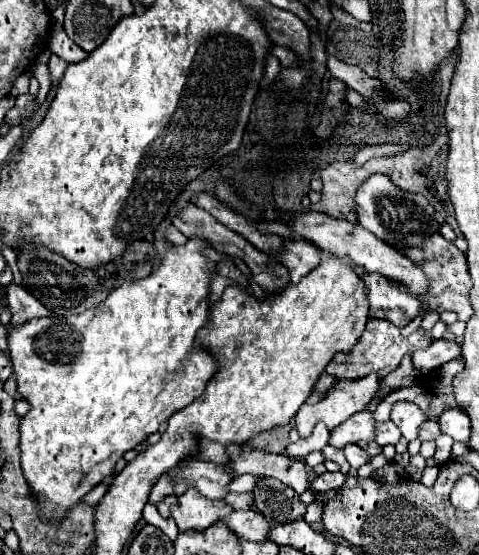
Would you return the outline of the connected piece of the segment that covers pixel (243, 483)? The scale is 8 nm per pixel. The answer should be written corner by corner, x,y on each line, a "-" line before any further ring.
243,475
243,477
235,477
229,485
229,493
251,493
255,487
255,477
251,475

